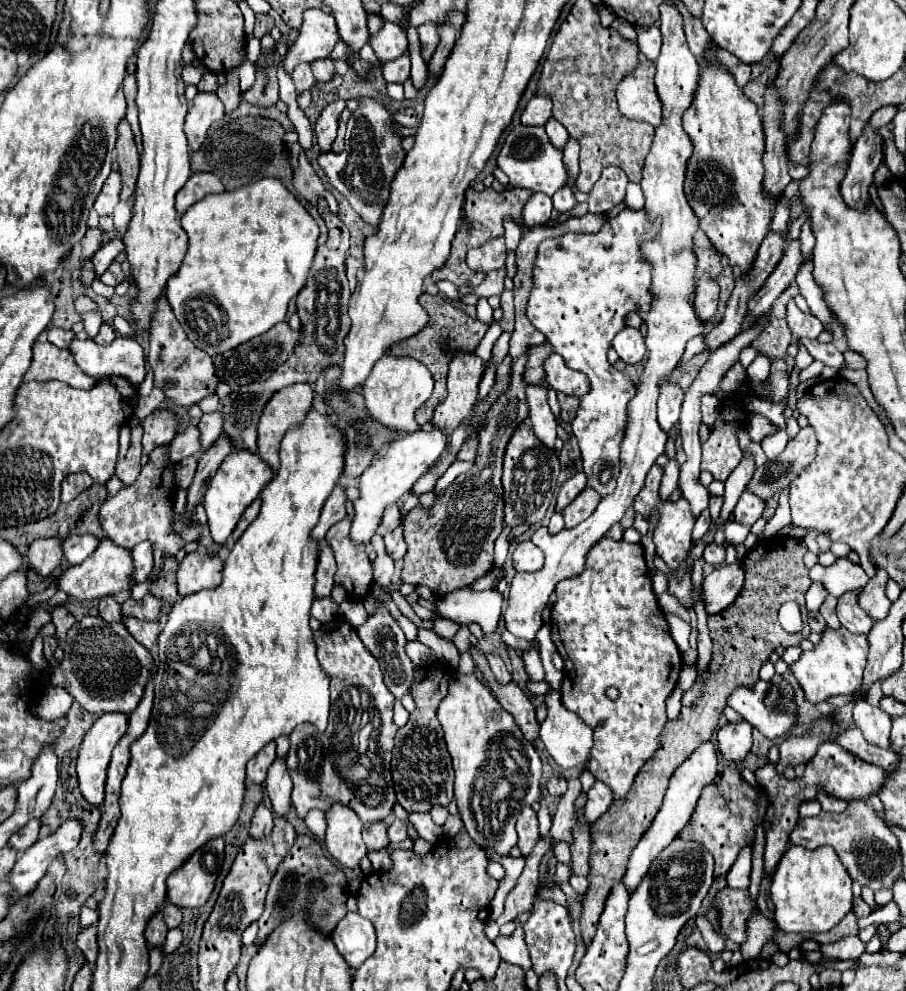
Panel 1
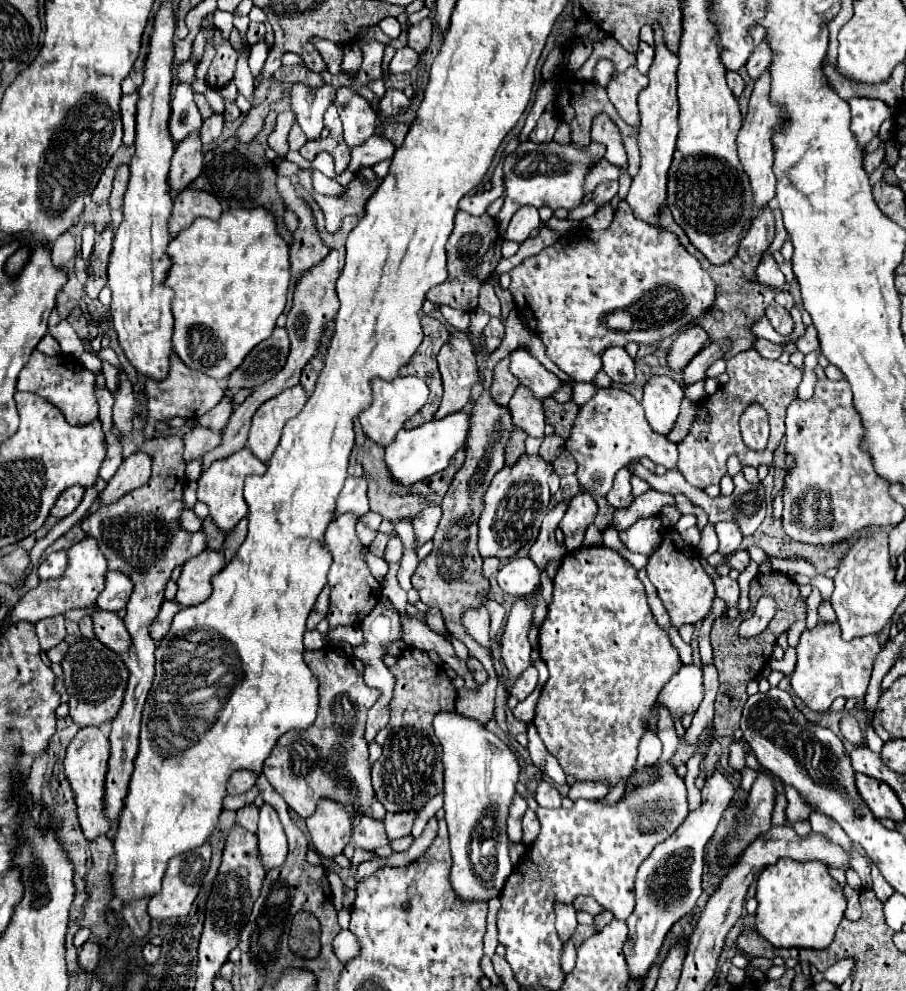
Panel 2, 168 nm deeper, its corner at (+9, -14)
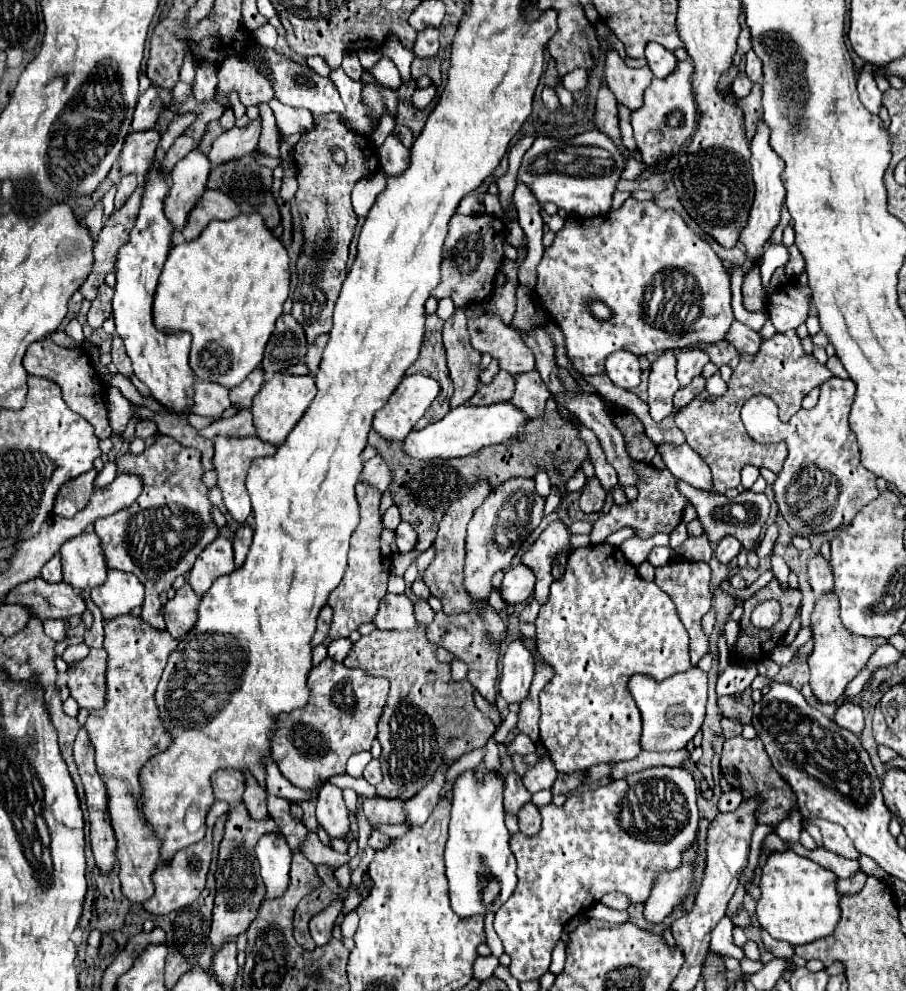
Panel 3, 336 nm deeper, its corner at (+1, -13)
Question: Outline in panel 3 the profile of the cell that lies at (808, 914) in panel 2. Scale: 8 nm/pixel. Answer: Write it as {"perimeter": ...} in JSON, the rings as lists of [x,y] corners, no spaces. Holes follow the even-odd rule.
{"perimeter":[[[794,851],[772,853],[762,867],[760,891],[762,897],[756,907],[758,923],[774,939],[790,945],[806,945],[834,933],[840,921],[840,895],[836,889],[836,875],[830,869],[800,857]]]}

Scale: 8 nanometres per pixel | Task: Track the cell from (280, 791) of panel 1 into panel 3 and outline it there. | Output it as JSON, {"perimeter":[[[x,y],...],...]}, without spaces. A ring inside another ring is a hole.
{"perimeter":[[[266,833],[256,845],[256,859],[260,863],[260,875],[266,885],[266,897],[276,897],[288,887],[288,873],[292,861],[292,849],[278,833]]]}

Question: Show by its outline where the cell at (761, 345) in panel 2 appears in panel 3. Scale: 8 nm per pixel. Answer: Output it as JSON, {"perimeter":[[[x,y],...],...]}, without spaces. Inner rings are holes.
{"perimeter":[[[734,321],[732,327],[730,327],[730,331],[726,333],[726,341],[734,343],[734,347],[736,347],[740,353],[756,355],[756,351],[760,349],[762,337],[760,337],[760,333],[748,329],[748,327],[742,325],[740,321]]]}

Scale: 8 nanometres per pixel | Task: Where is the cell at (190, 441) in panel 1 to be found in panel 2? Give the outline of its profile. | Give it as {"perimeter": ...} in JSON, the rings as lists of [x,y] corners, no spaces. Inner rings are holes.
{"perimeter":[[[192,428],[184,434],[184,444],[186,444],[186,450],[184,450],[184,460],[190,462],[194,458],[202,458],[206,452],[210,452],[212,448],[220,446],[220,440],[222,440],[222,432],[216,432],[212,428]]]}

